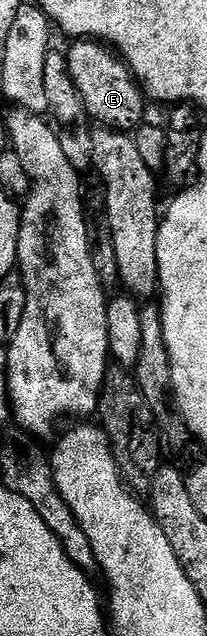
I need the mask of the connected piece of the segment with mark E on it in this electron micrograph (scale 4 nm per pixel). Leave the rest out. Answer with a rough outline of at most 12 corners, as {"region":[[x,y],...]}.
{"region":[[76,38],[70,78],[88,119],[135,133],[144,89],[107,43]]}

